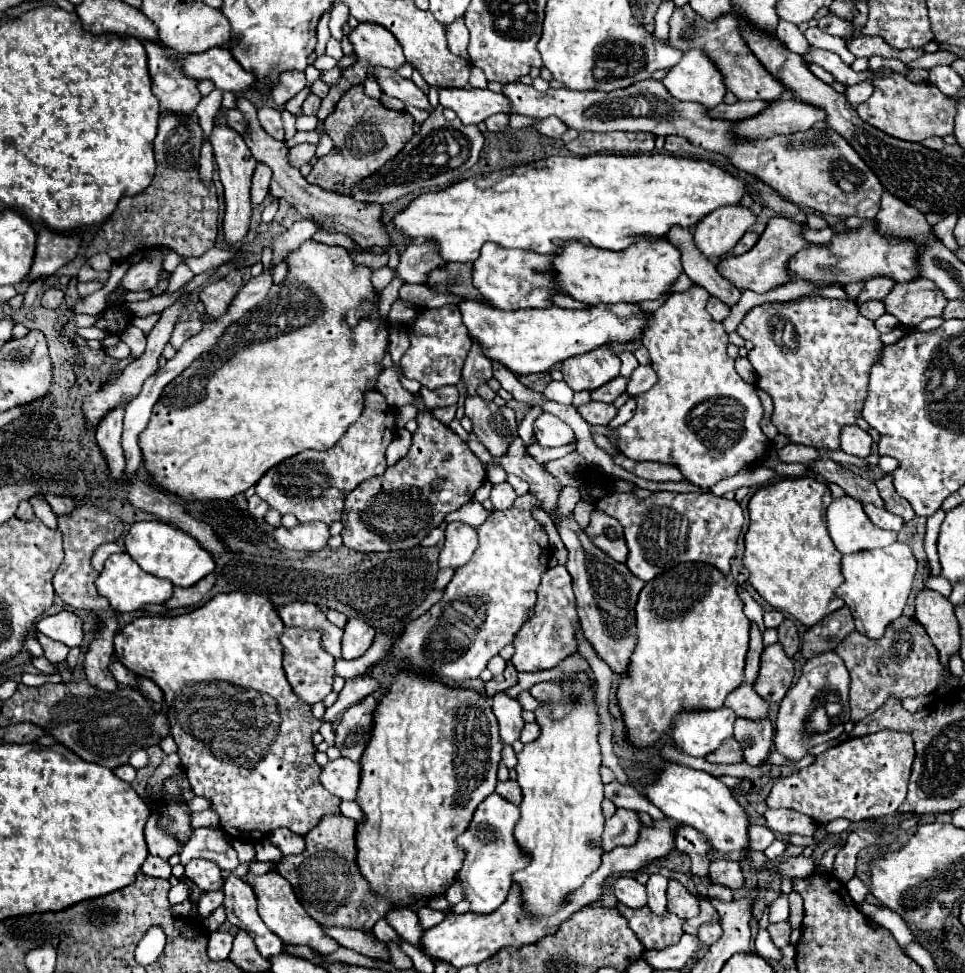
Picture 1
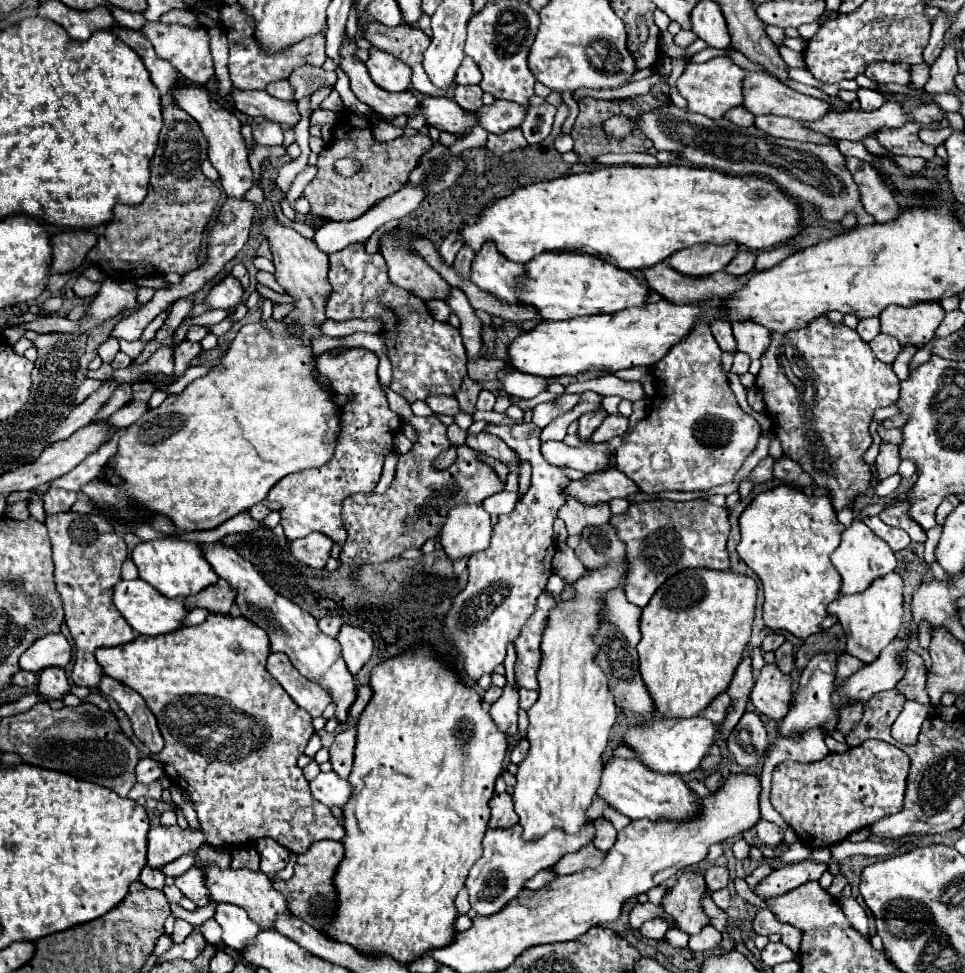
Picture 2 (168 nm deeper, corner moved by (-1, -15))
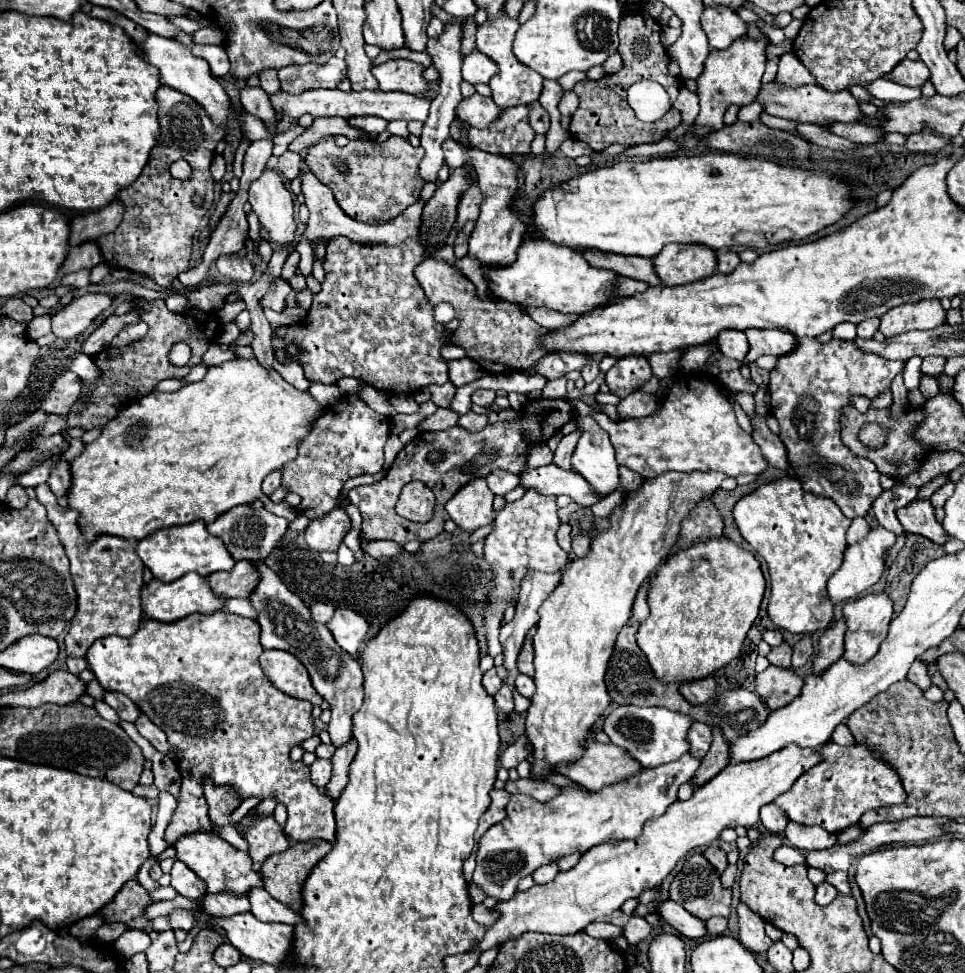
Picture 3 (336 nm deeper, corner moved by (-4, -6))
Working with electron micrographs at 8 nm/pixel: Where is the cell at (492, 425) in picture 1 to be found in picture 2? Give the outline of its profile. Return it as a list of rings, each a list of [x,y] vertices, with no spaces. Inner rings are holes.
[[[466,376],[466,378],[462,380],[458,392],[456,392],[456,398],[458,398],[458,402],[460,402],[460,410],[474,414],[474,404],[476,404],[476,398],[478,398],[478,394],[480,394],[482,390],[484,390],[482,384],[478,384],[476,380],[472,380],[472,378]]]

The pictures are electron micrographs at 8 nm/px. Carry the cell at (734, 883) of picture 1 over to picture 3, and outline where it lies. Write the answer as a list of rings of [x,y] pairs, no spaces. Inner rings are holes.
[[[707,847],[703,855],[717,869],[717,873],[723,873],[725,871],[725,867],[727,867],[727,855],[725,855],[723,849],[719,849],[719,847]]]

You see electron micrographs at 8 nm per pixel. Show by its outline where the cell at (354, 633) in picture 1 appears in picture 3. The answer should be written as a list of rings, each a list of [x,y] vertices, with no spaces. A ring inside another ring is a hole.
[[[339,607],[333,615],[333,619],[327,623],[327,627],[331,629],[339,647],[353,657],[363,647],[367,631],[369,631],[369,623],[359,613],[351,611],[347,607]]]

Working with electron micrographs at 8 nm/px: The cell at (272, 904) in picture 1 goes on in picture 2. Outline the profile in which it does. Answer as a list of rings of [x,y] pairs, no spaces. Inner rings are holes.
[[[204,864],[202,872],[204,872],[210,902],[216,902],[216,904],[224,902],[224,904],[234,904],[234,906],[244,908],[248,912],[248,916],[262,930],[272,930],[276,916],[288,912],[288,906],[284,904],[284,896],[278,890],[274,890],[272,880],[268,876],[264,876],[262,872],[252,872],[248,868],[238,868],[238,870],[226,868],[226,870],[222,870],[216,864]]]

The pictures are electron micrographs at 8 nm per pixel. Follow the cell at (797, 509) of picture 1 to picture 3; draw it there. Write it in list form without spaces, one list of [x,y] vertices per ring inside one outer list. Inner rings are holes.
[[[783,477],[751,491],[741,501],[737,501],[733,517],[741,531],[741,537],[751,545],[751,549],[759,557],[765,559],[769,567],[771,597],[767,613],[773,625],[779,629],[787,629],[791,633],[815,633],[831,625],[835,605],[829,599],[825,585],[843,563],[843,551],[847,547],[845,535],[851,525],[851,519],[847,519],[831,499],[803,491],[797,477]]]

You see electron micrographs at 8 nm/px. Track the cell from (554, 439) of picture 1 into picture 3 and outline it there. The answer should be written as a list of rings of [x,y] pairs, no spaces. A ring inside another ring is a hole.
[[[593,419],[583,425],[583,435],[573,451],[573,469],[579,471],[593,491],[609,495],[619,485],[619,465],[607,431]]]

